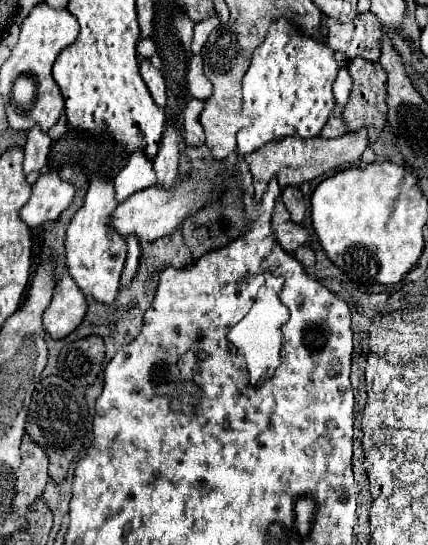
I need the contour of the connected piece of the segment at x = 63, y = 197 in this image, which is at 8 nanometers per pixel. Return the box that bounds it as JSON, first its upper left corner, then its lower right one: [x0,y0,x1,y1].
[19,172,75,228]

